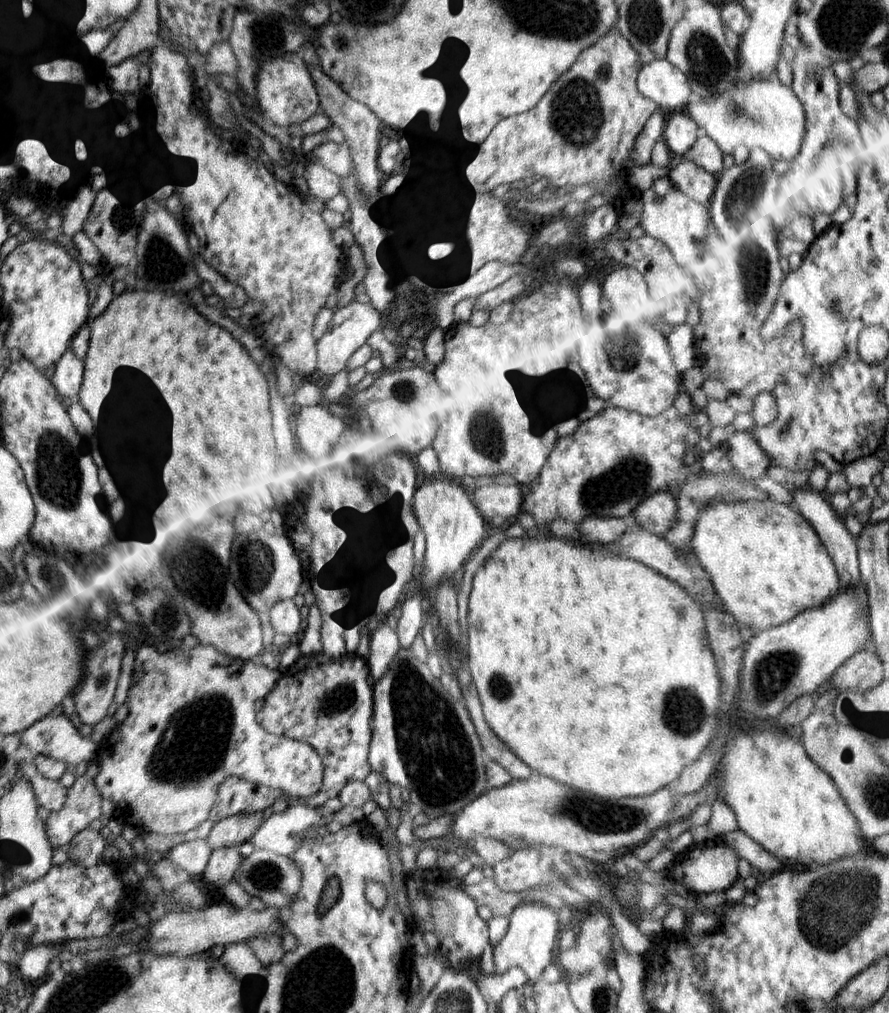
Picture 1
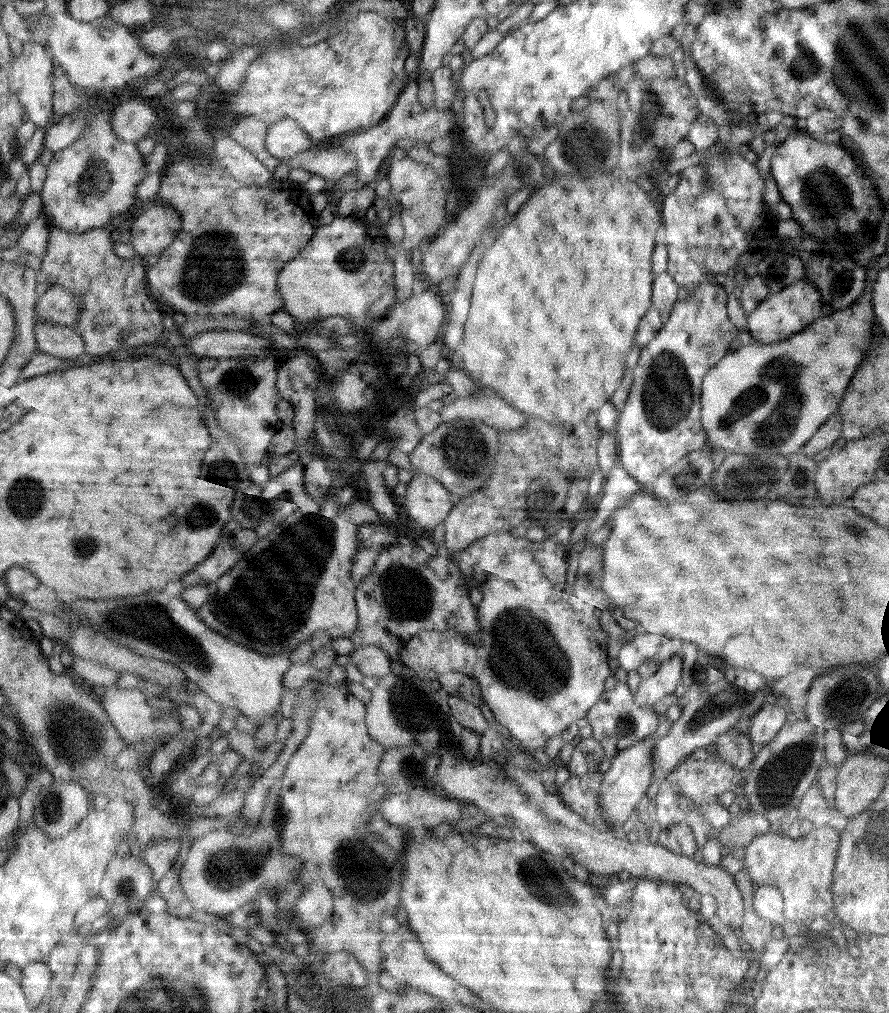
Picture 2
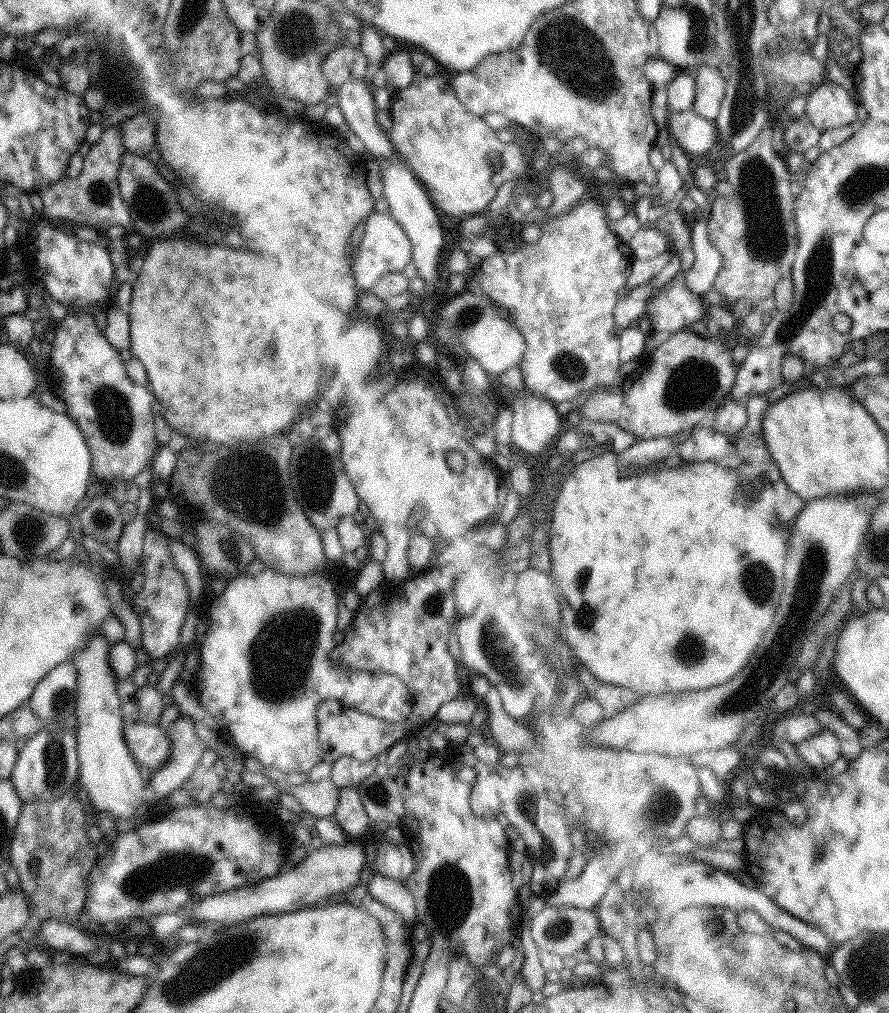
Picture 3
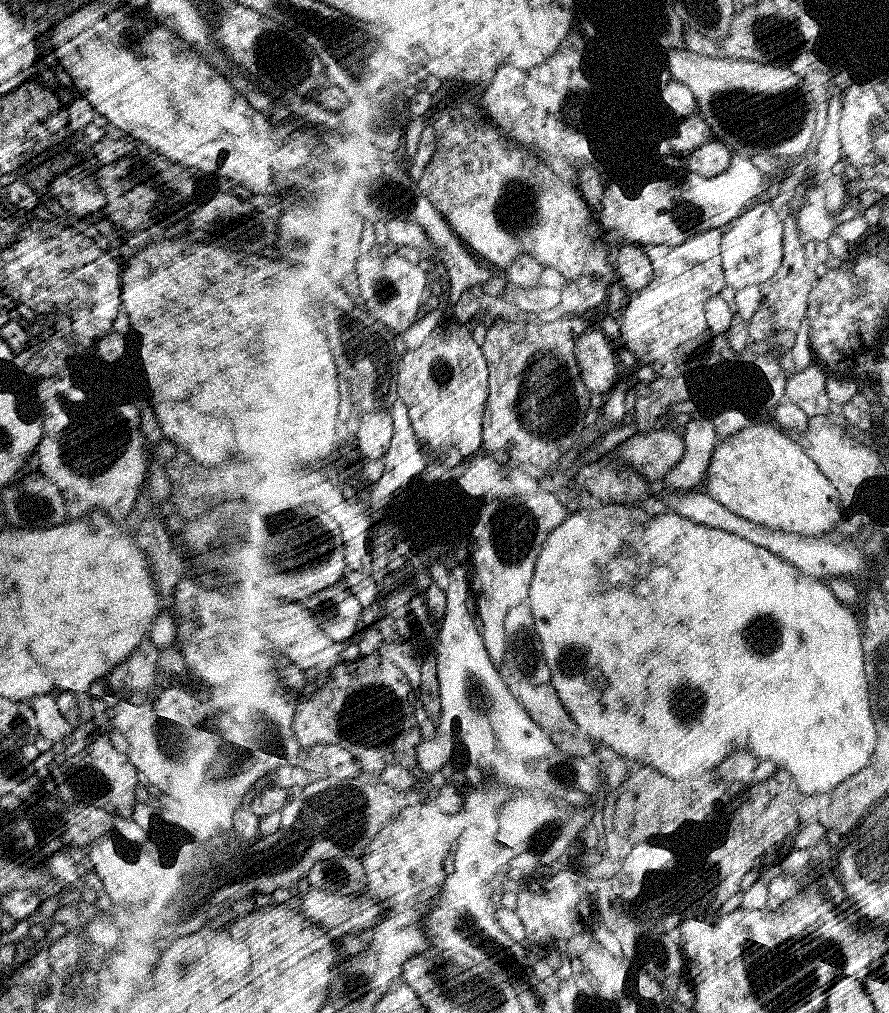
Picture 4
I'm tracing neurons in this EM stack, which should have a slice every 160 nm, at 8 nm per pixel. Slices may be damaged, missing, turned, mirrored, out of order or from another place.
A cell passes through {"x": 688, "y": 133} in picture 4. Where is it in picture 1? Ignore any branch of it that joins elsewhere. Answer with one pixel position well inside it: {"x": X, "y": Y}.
{"x": 703, "y": 153}

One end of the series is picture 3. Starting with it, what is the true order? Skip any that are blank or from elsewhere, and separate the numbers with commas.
3, 1, 2, 4

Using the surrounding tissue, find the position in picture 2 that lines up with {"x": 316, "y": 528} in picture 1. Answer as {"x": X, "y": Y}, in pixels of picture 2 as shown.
{"x": 398, "y": 401}

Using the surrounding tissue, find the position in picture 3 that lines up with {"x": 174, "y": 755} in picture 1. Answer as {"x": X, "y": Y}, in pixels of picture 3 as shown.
{"x": 271, "y": 687}

